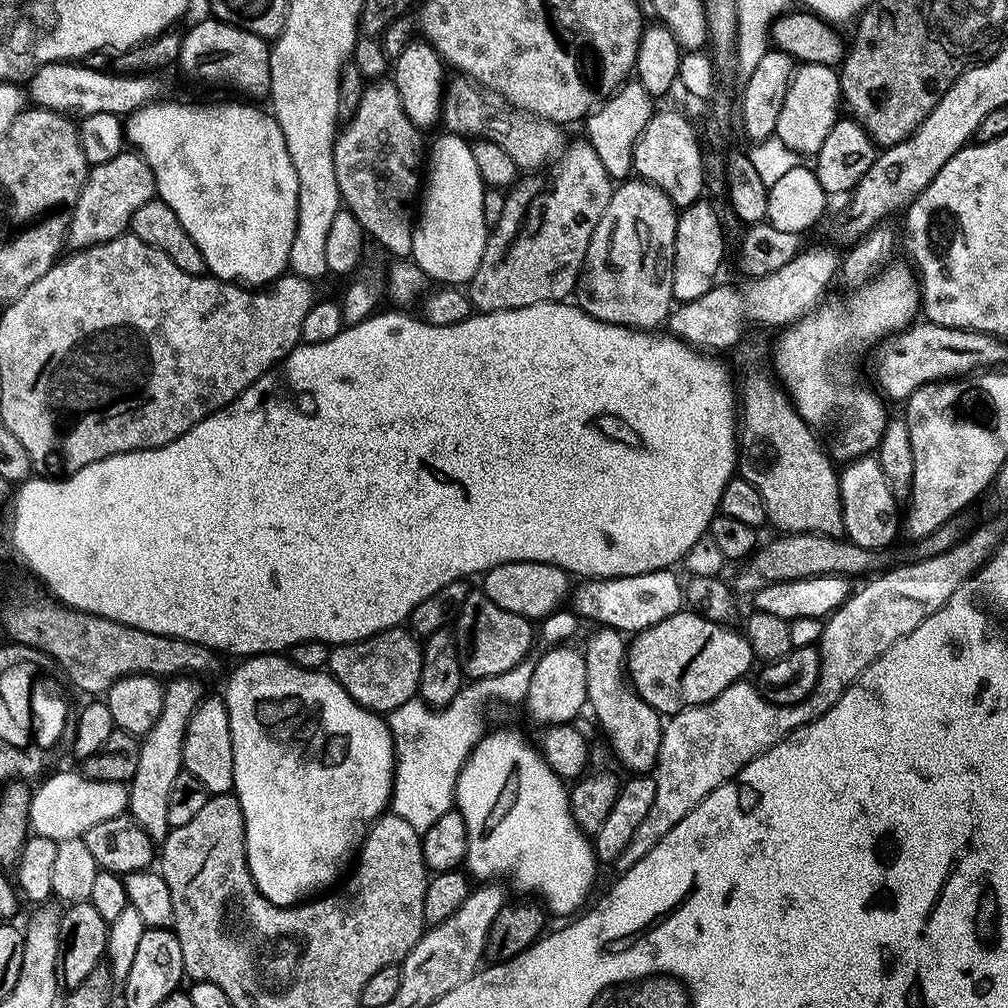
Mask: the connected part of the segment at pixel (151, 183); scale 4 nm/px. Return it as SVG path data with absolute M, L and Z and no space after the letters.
M123 150L109 161L91 165L86 182L70 208L67 247L72 250L89 248L125 235L134 210L154 199L157 199L156 179L139 151Z

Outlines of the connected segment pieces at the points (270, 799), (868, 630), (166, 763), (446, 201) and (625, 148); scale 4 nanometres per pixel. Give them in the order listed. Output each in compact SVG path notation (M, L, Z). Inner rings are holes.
M261 654L250 656L239 661L240 664L232 672L228 680L228 689L222 692L225 708L229 714L230 738L233 740L233 789L242 806L244 819L244 845L248 869L258 886L258 890L270 902L280 908L291 908L309 898L315 897L319 888L332 884L336 875L344 868L344 863L353 859L359 849L364 835L368 832L368 825L379 816L385 815L392 798L393 780L395 778L395 748L391 740L387 719L381 713L371 712L363 708L333 676L327 671L311 672L298 666L284 654Z
M992 520L989 524L974 529L969 536L967 533L945 553L912 564L897 563L888 571L873 575L867 581L869 584L862 585L857 592L855 589L844 601L844 605L824 620L824 633L820 635L818 645L820 676L815 691L806 700L794 705L772 704L755 683L741 682L731 684L726 690L722 690L722 694L718 694L718 698L710 702L696 704L693 708L677 712L671 717L664 724L664 737L654 769L654 806L650 806L646 818L642 818L638 830L634 830L630 846L626 846L626 850L620 855L619 867L633 868L642 858L646 858L646 854L650 854L650 850L654 850L654 846L658 846L658 842L662 842L662 838L666 838L666 834L670 834L670 830L674 830L674 826L678 826L678 822L682 822L682 818L686 818L686 814L690 814L690 810L694 810L694 806L702 802L702 798L706 798L706 794L718 790L718 786L722 786L727 780L734 779L738 772L741 772L754 757L761 756L767 748L772 748L779 740L785 740L794 730L826 714L826 710L830 710L830 706L834 706L838 698L846 694L848 687L858 679L862 670L870 666L870 662L877 660L883 652L890 650L890 646L894 646L894 642L898 642L898 638L910 634L914 626L918 626L930 614L937 612L952 597L954 590L961 588L964 581L971 578L988 561L989 556L995 552L996 545L1005 535L1003 532L1003 522Z
M185 674L173 676L164 684L162 712L154 726L140 740L140 757L138 770L134 770L130 783L127 785L128 806L127 815L146 830L148 837L154 842L163 842L170 831L166 818L170 786L174 786L174 778L184 767L183 738L191 715L199 706L202 693L195 675Z
M443 134L432 144L432 153L427 153L426 164L432 169L426 172L426 187L419 205L413 227L412 260L419 265L425 277L446 286L462 286L472 280L475 270L481 265L482 252L488 241L489 229L482 213L483 194L486 189L484 179L478 174L474 163L471 143L463 136Z
M628 82L616 89L596 111L586 118L586 139L594 146L606 174L613 181L623 182L633 175L634 146L654 115L654 97L639 82Z

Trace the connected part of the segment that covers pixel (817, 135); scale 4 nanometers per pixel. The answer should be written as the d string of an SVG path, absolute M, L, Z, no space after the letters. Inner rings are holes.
M801 63L795 69L789 82L788 93L778 114L774 136L780 139L790 151L801 157L815 157L826 136L838 119L836 104L841 103L840 78L835 67Z

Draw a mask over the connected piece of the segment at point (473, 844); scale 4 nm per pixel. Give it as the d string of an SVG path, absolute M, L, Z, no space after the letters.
M500 728L497 732L489 731L478 741L477 745L473 748L473 752L466 758L461 773L458 774L454 808L455 811L462 814L462 822L466 826L468 849L464 855L463 863L466 865L466 871L473 881L496 882L501 879L499 876L509 876L522 891L533 892L534 895L541 896L541 898L536 898L542 901L543 907L547 909L551 915L553 912L556 916L564 916L563 918L571 917L585 907L584 899L591 894L592 883L596 880L596 868L598 869L596 849L593 841L580 829L579 824L577 824L575 818L572 817L572 801L565 781L561 780L560 775L548 765L547 760L544 758L543 751L541 751L537 745L535 748L522 733L515 732L512 728Z

